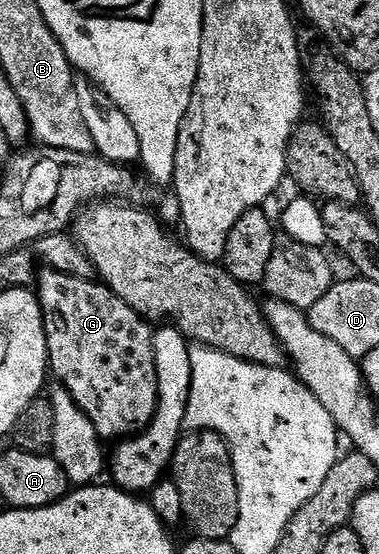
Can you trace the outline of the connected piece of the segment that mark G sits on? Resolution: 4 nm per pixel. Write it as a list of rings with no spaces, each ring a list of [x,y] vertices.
[[[44,267],[37,276],[37,295],[45,338],[47,363],[52,377],[71,395],[73,402],[93,422],[99,439],[118,442],[147,427],[159,405],[157,366],[153,362],[153,328],[133,306],[121,302],[113,290],[94,279],[82,280],[56,268]]]

